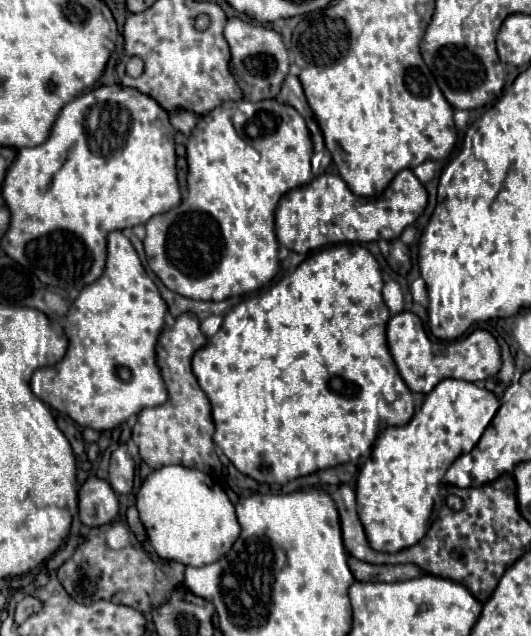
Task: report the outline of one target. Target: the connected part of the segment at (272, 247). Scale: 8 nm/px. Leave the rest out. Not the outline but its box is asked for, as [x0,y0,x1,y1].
[143,100,315,300]

